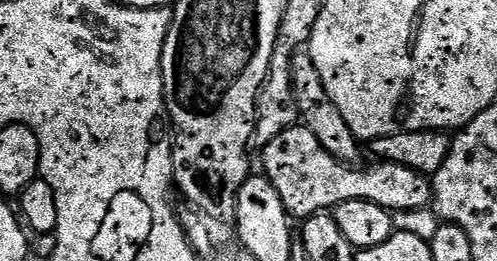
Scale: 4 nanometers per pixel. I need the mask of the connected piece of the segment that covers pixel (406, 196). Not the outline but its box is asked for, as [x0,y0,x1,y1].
[261,126,433,222]

